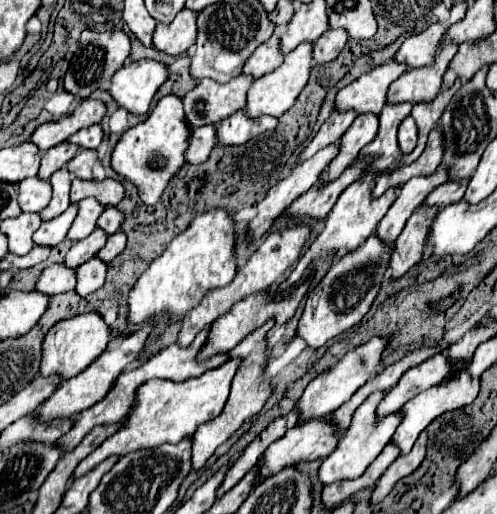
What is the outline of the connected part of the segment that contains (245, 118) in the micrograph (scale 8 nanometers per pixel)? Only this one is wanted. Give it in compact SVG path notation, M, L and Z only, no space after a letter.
M245 109L235 111L233 115L229 115L217 125L217 139L219 143L225 143L225 145L243 145L249 139L257 137L259 133L271 131L273 127L277 127L277 123L279 119L271 115L249 119L249 115L245 115Z

